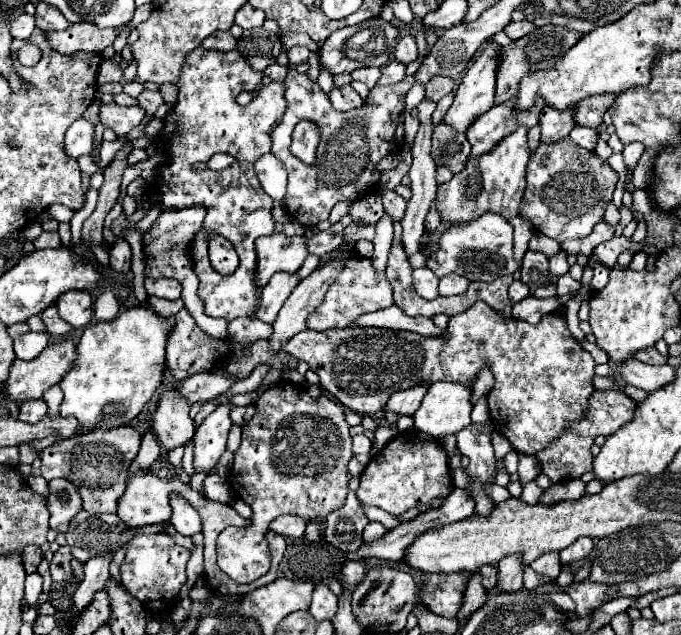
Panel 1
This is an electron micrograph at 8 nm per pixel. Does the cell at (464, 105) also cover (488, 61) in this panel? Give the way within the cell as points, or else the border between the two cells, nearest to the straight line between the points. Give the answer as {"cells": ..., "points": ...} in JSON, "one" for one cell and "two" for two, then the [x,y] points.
{"cells":"one","points":[[467,101],[480,87]]}

